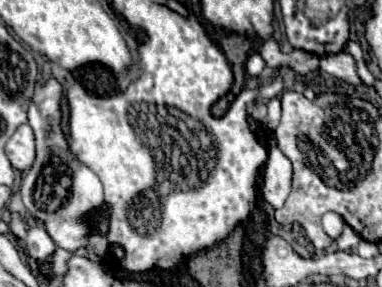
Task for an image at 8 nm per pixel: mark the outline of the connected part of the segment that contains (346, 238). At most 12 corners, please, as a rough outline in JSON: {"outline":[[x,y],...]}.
{"outline":[[345,224],[343,234],[336,239],[339,250],[351,250],[359,245],[359,236]]}

